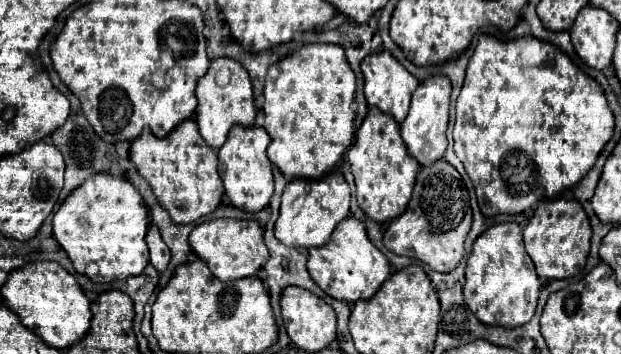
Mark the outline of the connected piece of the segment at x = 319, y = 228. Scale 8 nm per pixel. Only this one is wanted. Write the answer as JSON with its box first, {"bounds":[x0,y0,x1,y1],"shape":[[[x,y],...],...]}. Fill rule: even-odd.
{"bounds":[274,174,350,248],"shape":[[[328,174],[320,180],[296,178],[288,182],[288,188],[284,190],[274,234],[282,244],[294,248],[324,246],[324,242],[330,240],[330,234],[336,228],[336,224],[348,216],[348,204],[350,188],[342,174]]]}

